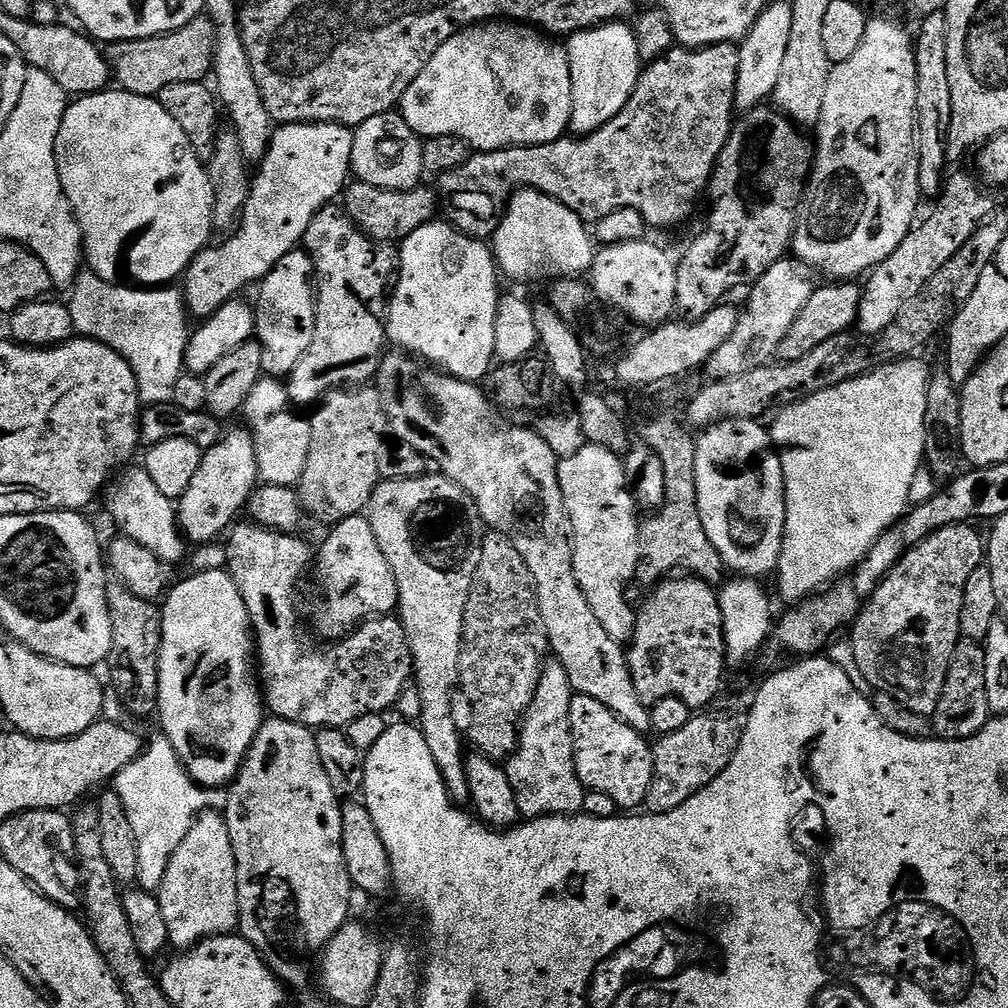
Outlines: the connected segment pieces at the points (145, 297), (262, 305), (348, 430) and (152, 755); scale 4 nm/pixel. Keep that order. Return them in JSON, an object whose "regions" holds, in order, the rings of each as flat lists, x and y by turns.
{"regions":[[[84,270,77,276,69,296,72,297,67,297,66,303,74,318,76,332,81,337,110,346,110,350,126,358,130,370,134,370,138,394,145,405,169,403,174,394,174,382,178,382,178,378,186,371,190,339,190,313,184,302,183,291,176,286,129,286,124,282,104,280,98,273]],[[307,251,286,254,259,281,260,297,254,300,256,330,254,339,262,346,262,366,272,378,284,378,298,366,302,354,314,342,316,325,316,263]],[[352,386,347,390,333,390,313,412,316,413,310,416,310,454,298,485,300,505,309,517,321,520,327,526,335,526,341,520,361,515,381,481,378,474,378,454,386,443,383,432,389,431,388,419,380,392,375,386]],[[163,738,149,743,138,759,117,774,114,791,122,798,122,806,126,806,126,814,130,818,130,826,134,826,134,838,138,842,136,880,145,892,155,893,174,850,182,838,186,838,198,813,219,809,222,804,221,793,197,784,181,766,174,746]]]}

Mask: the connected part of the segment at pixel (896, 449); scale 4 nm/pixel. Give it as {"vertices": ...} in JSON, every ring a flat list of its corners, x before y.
{"vertices":[[903,357,896,361,881,363,881,368,873,367,863,376,856,376,853,380,847,380,837,384,835,388,827,388,818,394,808,396,804,400,795,401,781,407,775,413,776,421,770,424,772,443,780,453,780,465,784,475,784,501,786,502,786,526,784,527,784,545,780,551,780,596,789,600,789,605,795,606,809,596,829,587,833,582,839,581,846,573,849,573,870,551,872,545,878,542,883,532,888,531,901,516,909,511,910,486,916,473,922,469,924,463,924,435,926,434,926,394,929,388,931,367,920,360,921,357]]}

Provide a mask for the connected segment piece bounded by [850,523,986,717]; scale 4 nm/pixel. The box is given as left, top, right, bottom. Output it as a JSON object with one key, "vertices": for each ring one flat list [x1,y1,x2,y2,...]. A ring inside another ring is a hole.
{"vertices":[[971,523,951,524,934,534,930,534,922,543,912,549,895,564,884,576,884,581,863,601,861,610,851,625,850,643,858,670,866,674,866,682,876,692,890,694,898,698,902,706,910,706,914,714,931,717,935,712,942,686,950,666,960,635,960,615,962,614,962,594,966,582,974,570,986,560,986,540,983,535,972,529]]}

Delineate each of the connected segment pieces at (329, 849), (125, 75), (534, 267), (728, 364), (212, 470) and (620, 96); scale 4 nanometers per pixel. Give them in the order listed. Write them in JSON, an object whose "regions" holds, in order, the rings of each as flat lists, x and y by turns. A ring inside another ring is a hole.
{"regions":[[[279,718,265,719,264,723,260,725,258,734,254,738,254,742,250,746,250,750,244,756,244,761,240,764,240,771,237,772,236,777,227,785,226,799,222,804,222,815,226,826,230,830,230,842,234,846,234,862,236,863,236,881,238,882,238,910,240,911,240,927,238,929,239,935,244,936,249,940,254,947,258,950,258,954,265,962,268,963,268,968,273,974,276,975,277,980,281,984,292,988,304,988,308,984,308,979,313,979,314,964,313,960,323,953,324,948,328,943,336,937,336,932,342,925,349,923,350,916,348,916,348,907,352,904,352,892,354,893,354,885,350,874,346,870,346,858,342,858,342,800,341,797,334,794,334,789,330,786,330,778,326,778,326,769,322,767,322,762,318,759,318,746,316,745,316,732,313,729,307,728,304,724,298,722,290,722,289,720,281,720]],[[207,15,182,26,176,32,151,36,145,40,121,40,110,48,110,67,117,84,123,91,139,96,159,97,166,86,174,82,203,81,204,75,214,68,214,29]],[[522,188,508,203,491,249,496,257,496,267,503,275,505,272,510,279,528,284,531,280,555,282,583,277,591,269,592,260,597,254,592,244,594,236,589,225,574,214,574,210,544,192]],[[783,258,757,278,751,285,752,293,748,296,744,308,739,309,738,326,734,326,734,334,710,354,706,371,709,381,722,378,734,378,746,370,754,370,763,364,773,363,776,351,782,338,786,338,790,326,794,326,794,318,802,314,802,306,810,302,810,294,814,284,807,280,809,269,795,258]],[[247,427,225,431,218,446,207,449,201,455,198,474,194,474,186,494,180,496,178,519,183,535,192,544,204,544,215,536,223,537,233,527,237,519,235,516,245,511,259,480,258,458,251,431]],[[624,22,600,24,585,32,572,33,567,37,566,47,572,79,570,128,577,137,588,136,606,126,606,122,618,115,634,94,634,86,642,71,636,33]]]}

